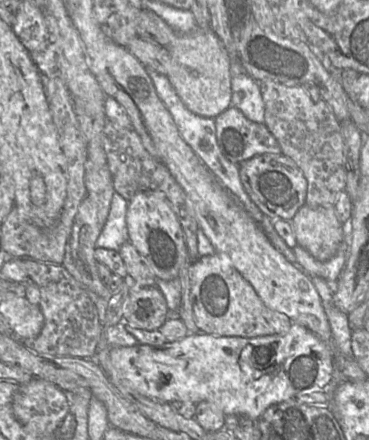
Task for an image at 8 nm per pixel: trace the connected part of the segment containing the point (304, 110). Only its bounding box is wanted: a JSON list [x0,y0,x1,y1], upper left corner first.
[259,80,347,207]

